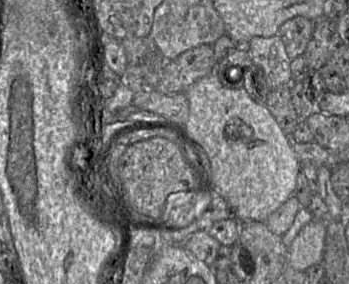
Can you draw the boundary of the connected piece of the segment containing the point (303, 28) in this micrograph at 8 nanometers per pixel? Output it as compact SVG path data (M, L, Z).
M294 17L286 21L279 29L287 56L293 60L303 55L312 37L314 21L305 17Z

